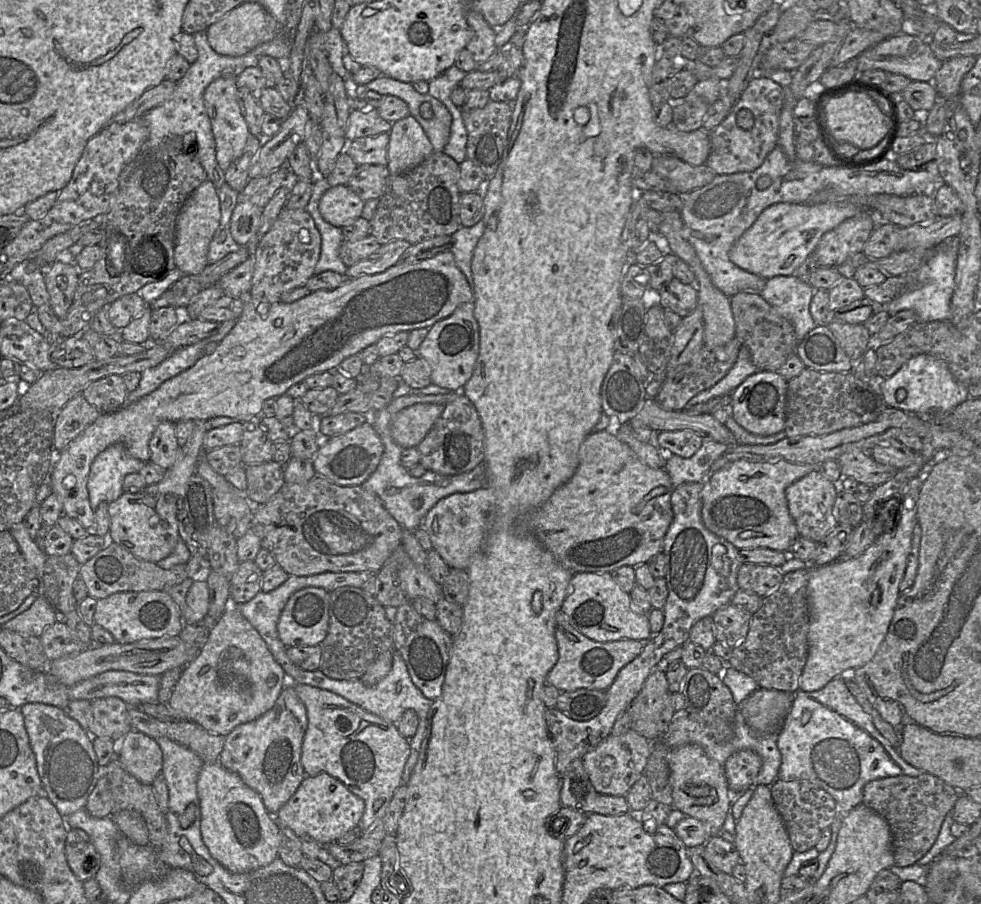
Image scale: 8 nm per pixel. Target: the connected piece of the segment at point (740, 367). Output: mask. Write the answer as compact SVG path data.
M742 346L740 348L737 360L729 372L713 387L704 390L686 404L694 406L700 403L706 403L711 399L733 392L747 377L759 371L752 363L749 350Z

